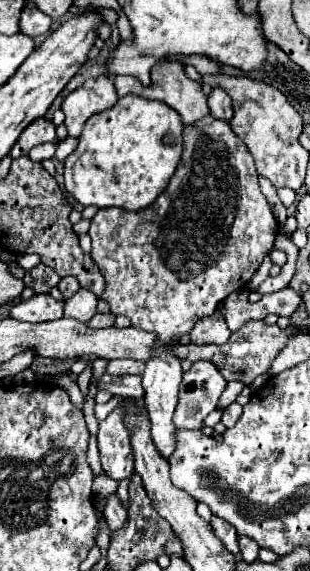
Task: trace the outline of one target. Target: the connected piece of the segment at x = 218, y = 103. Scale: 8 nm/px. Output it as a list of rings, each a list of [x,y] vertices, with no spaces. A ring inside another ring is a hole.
[[[212,88],[210,96],[208,96],[208,106],[210,106],[210,114],[214,114],[214,118],[220,118],[220,120],[232,118],[232,100],[222,88]]]

